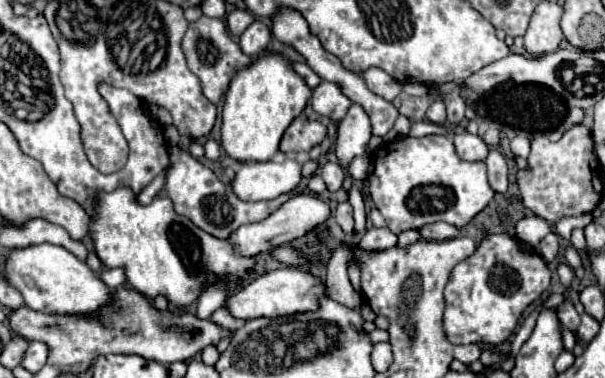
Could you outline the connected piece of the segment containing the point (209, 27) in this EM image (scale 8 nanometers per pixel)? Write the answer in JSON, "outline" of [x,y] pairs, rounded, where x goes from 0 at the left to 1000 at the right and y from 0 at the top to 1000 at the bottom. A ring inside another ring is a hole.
{"outline":[[[331,48],[327,58],[314,63],[314,74],[307,79],[304,90],[304,106],[301,106],[301,132],[304,132],[304,148],[307,148],[307,164],[311,164],[311,180],[331,206],[331,222],[334,222],[334,243],[337,254],[347,265],[347,270],[360,270],[367,259],[367,249],[374,243],[383,201],[397,185],[397,180],[407,180],[417,153],[407,148],[397,122],[380,101],[377,79],[374,79],[374,63],[364,53],[364,48]]]}

